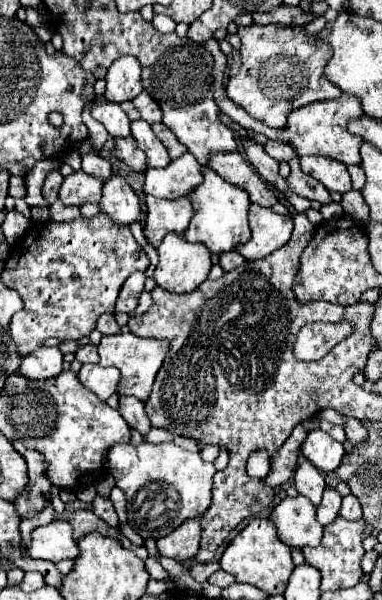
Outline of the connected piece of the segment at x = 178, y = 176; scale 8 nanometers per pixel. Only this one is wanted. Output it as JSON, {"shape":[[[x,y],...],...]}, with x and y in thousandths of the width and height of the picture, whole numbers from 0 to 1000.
{"shape":[[[482,255],[476,262],[445,268],[424,282],[387,282],[377,322],[429,332],[461,332],[508,318],[534,298],[529,292],[534,275],[503,262],[503,255]]]}

